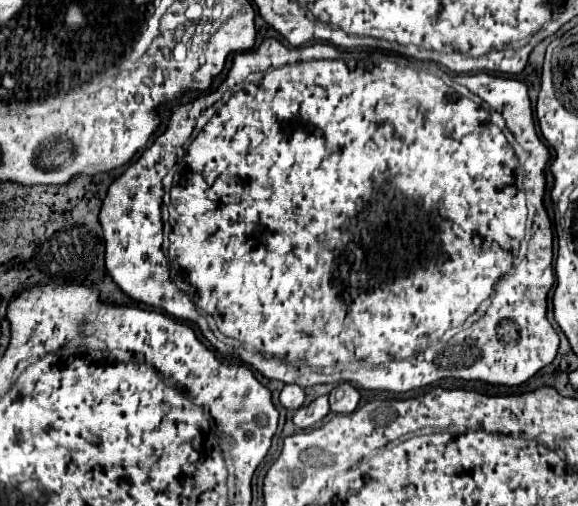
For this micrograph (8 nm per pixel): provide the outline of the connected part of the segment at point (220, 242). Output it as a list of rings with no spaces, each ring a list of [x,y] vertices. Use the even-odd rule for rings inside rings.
[[[264,39],[260,47],[238,53],[232,59],[232,67],[226,75],[226,93],[224,93],[224,85],[222,85],[218,91],[202,93],[194,101],[177,103],[169,108],[170,116],[166,131],[162,135],[158,135],[156,141],[142,151],[140,159],[136,159],[118,179],[114,179],[110,183],[108,193],[102,201],[98,221],[102,225],[102,233],[104,233],[104,241],[106,241],[106,269],[108,269],[110,277],[128,297],[132,297],[140,303],[146,303],[150,307],[162,309],[168,315],[172,315],[176,319],[184,319],[184,321],[192,321],[192,317],[194,317],[194,305],[192,305],[190,297],[186,297],[186,293],[192,298],[194,295],[196,307],[200,311],[212,315],[218,331],[224,335],[224,337],[218,337],[218,333],[208,331],[206,321],[194,321],[200,327],[200,331],[204,333],[204,337],[210,339],[210,343],[214,345],[214,349],[220,355],[224,355],[226,359],[232,359],[232,361],[238,359],[238,361],[254,367],[256,371],[260,371],[268,379],[296,383],[300,387],[312,387],[318,383],[330,384],[348,381],[348,383],[360,385],[362,389],[404,393],[404,391],[418,389],[418,387],[424,387],[428,383],[434,383],[434,381],[446,379],[446,377],[466,379],[466,381],[478,379],[478,381],[486,381],[492,385],[520,385],[520,383],[528,381],[536,371],[540,371],[542,367],[546,367],[554,361],[556,351],[558,351],[558,341],[560,341],[558,333],[552,329],[552,325],[548,323],[548,317],[546,317],[548,291],[552,289],[552,285],[556,281],[552,266],[553,227],[552,221],[548,219],[546,207],[544,207],[545,168],[551,161],[551,155],[548,147],[536,135],[528,87],[522,81],[506,79],[506,77],[490,73],[453,74],[441,70],[435,63],[415,63],[414,60],[407,59],[402,55],[384,55],[384,53],[376,53],[376,51],[344,51],[341,53],[340,49],[334,48],[331,44],[316,43],[318,44],[298,49],[298,47],[284,47],[278,39]],[[466,90],[476,95],[488,109],[484,109],[474,99],[464,97]],[[212,103],[216,105],[214,113],[210,115],[206,125],[200,129],[200,133],[188,145],[184,157],[180,159],[180,165],[177,163],[174,166],[178,168],[170,170],[170,167],[176,163],[176,155],[178,155],[180,145],[184,145],[188,141],[188,135],[192,133],[198,115]],[[492,124],[496,124],[503,131],[513,149],[512,147],[506,149],[506,145],[504,145],[504,151],[490,151],[490,125]],[[396,181],[406,181],[406,193],[396,187]],[[170,266],[175,274],[177,287],[170,279]],[[492,291],[494,292],[491,296],[489,311],[494,305],[494,309],[500,309],[498,315],[486,315],[480,321],[476,321],[470,329],[464,329],[454,337],[453,331],[464,328],[464,321],[472,313],[476,313],[478,305],[482,301],[486,301]]]

